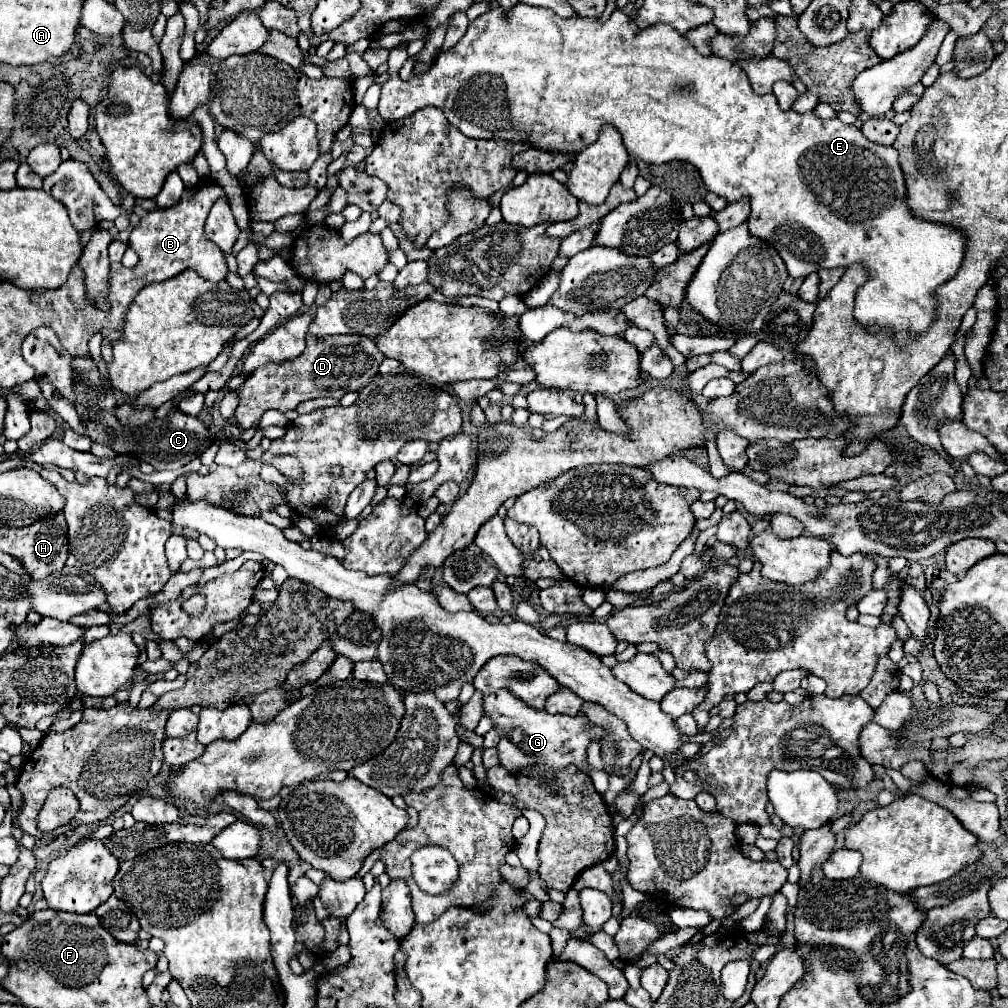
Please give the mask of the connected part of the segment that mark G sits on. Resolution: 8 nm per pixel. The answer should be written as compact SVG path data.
M498 691L496 695L486 697L484 711L492 717L494 725L500 727L500 743L496 749L500 755L500 765L504 765L504 769L510 773L534 765L548 765L552 769L566 769L570 765L576 765L582 773L590 775L586 749L592 741L608 737L606 729L588 723L584 715L550 715L546 711L524 705L508 691Z

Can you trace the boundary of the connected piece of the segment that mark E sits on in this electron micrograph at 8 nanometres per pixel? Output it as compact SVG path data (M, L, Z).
M514 5L510 11L504 11L502 7L490 9L484 15L480 15L476 21L468 25L466 35L448 51L442 51L432 67L422 75L414 77L404 83L399 77L400 67L408 59L406 47L398 45L390 50L388 58L388 73L390 79L382 85L380 99L378 103L378 113L388 122L404 117L409 117L422 107L440 107L446 115L446 119L458 127L466 137L474 139L504 139L512 143L524 143L526 147L548 151L548 153L572 153L578 155L584 147L596 141L600 127L610 123L614 125L622 139L624 147L630 157L644 161L648 165L660 165L668 161L682 159L686 163L694 163L694 167L700 171L700 177L704 179L704 187L710 193L716 193L724 197L728 203L748 199L752 213L748 217L748 229L750 235L760 237L768 241L770 245L776 247L780 257L786 263L786 269L790 277L806 277L810 273L816 273L820 269L834 269L834 267L850 267L852 263L860 263L868 271L868 281L856 291L856 301L854 301L854 319L870 333L888 333L892 341L896 341L896 347L906 347L910 341L926 333L932 323L936 321L936 311L938 311L938 299L936 299L936 287L954 279L966 253L966 243L968 237L958 231L956 227L944 225L944 223L934 223L920 219L912 215L912 209L908 207L908 193L906 193L906 181L904 173L898 163L898 151L894 147L884 147L876 145L870 139L866 139L856 125L844 125L840 119L828 119L820 121L814 117L814 113L804 113L798 115L796 111L782 111L776 103L774 95L756 95L750 87L748 77L740 69L740 65L730 63L726 59L720 59L716 55L700 55L690 41L686 41L684 35L680 35L676 29L672 29L666 23L656 23L654 27L638 29L636 21L626 15L622 9L616 9L606 21L604 19L584 19L584 17L572 17L572 19L560 19L552 9L544 7L530 7L530 5Z

